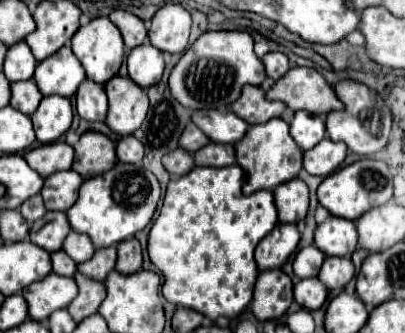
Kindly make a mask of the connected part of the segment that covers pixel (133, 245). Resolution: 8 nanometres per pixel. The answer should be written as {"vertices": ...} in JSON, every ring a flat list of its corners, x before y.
{"vertices":[[135,237,127,239,127,241,121,241,117,245,117,253,119,255,117,255,115,269,119,273,137,273,137,271,141,271,143,255,141,255,141,245]]}

